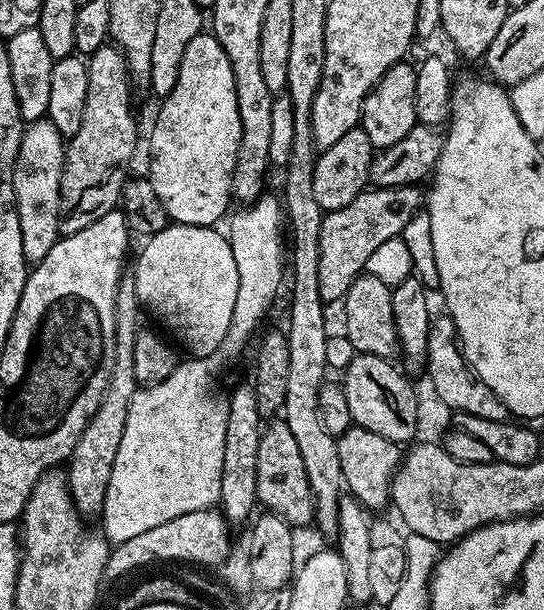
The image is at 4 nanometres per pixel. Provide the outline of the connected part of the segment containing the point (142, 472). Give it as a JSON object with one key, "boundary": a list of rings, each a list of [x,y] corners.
{"boundary":[[[264,194],[238,210],[240,212],[235,217],[230,217],[231,229],[225,232],[237,262],[237,303],[233,305],[233,318],[229,318],[229,330],[221,346],[212,356],[184,359],[175,367],[173,374],[161,382],[136,388],[133,402],[129,402],[125,435],[121,438],[121,447],[117,449],[117,462],[113,462],[113,478],[109,478],[101,515],[101,531],[112,545],[129,542],[129,538],[137,538],[137,534],[145,534],[145,530],[153,530],[153,526],[173,522],[173,518],[181,518],[181,514],[214,509],[219,504],[227,405],[224,397],[215,393],[215,379],[230,360],[242,354],[251,332],[260,331],[259,323],[266,318],[271,303],[279,296],[283,268],[285,272],[285,209],[280,197]]]}

